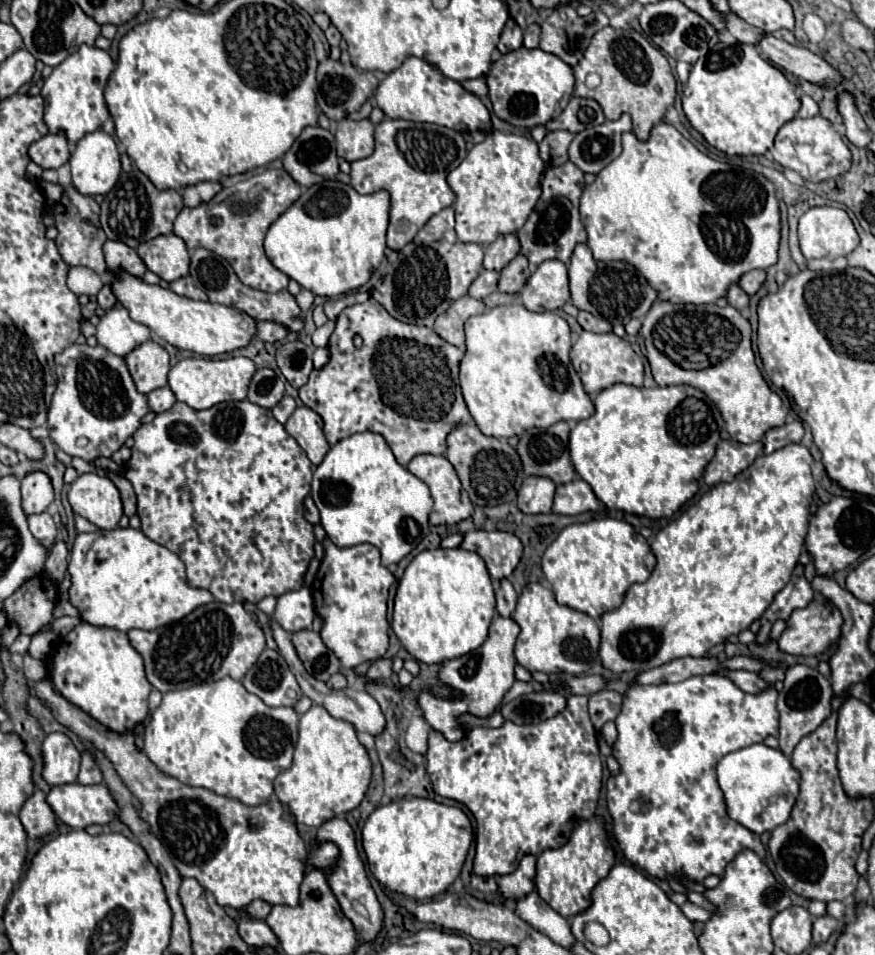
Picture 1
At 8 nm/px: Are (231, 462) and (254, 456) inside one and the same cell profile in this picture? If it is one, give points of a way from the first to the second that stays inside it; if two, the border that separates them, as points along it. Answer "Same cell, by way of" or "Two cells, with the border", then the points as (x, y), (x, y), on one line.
Same cell, by way of (243, 464)

